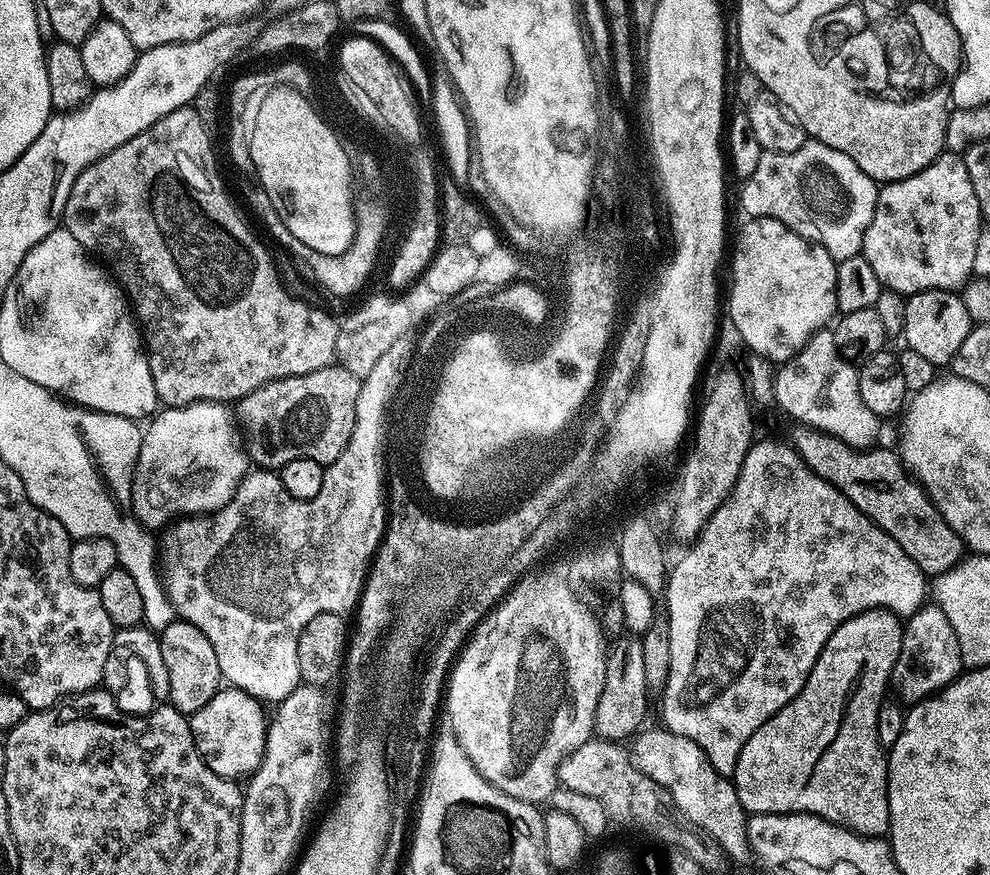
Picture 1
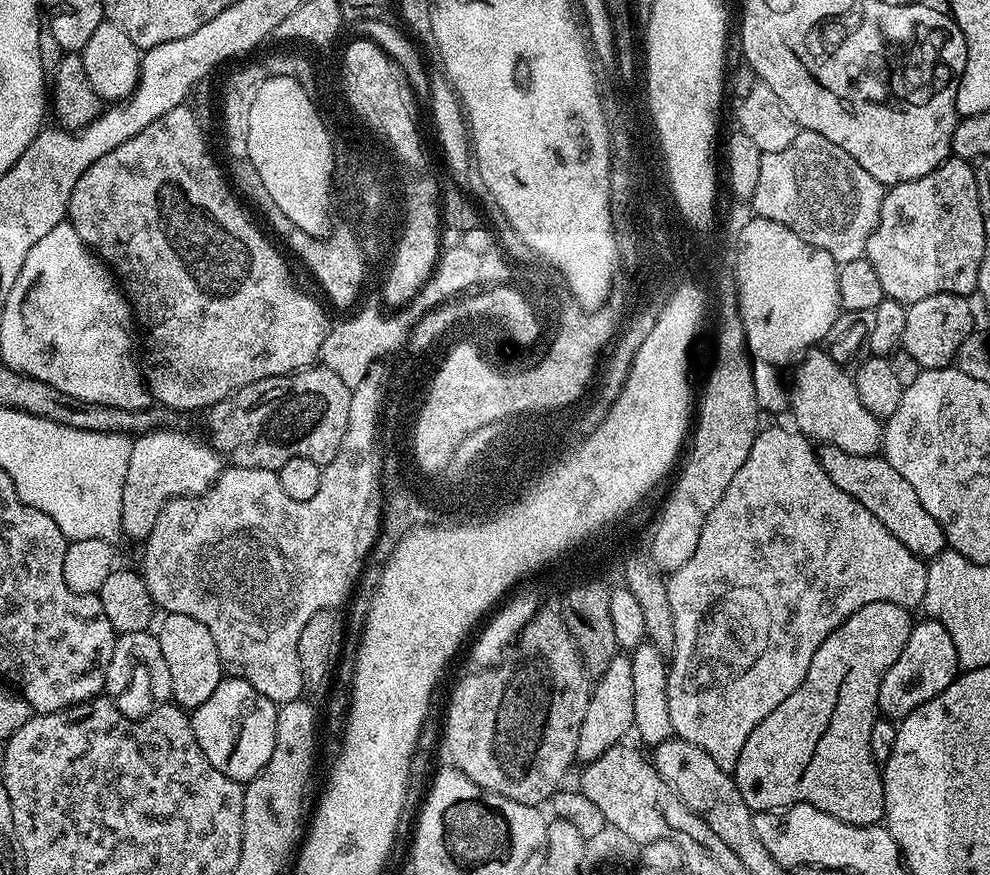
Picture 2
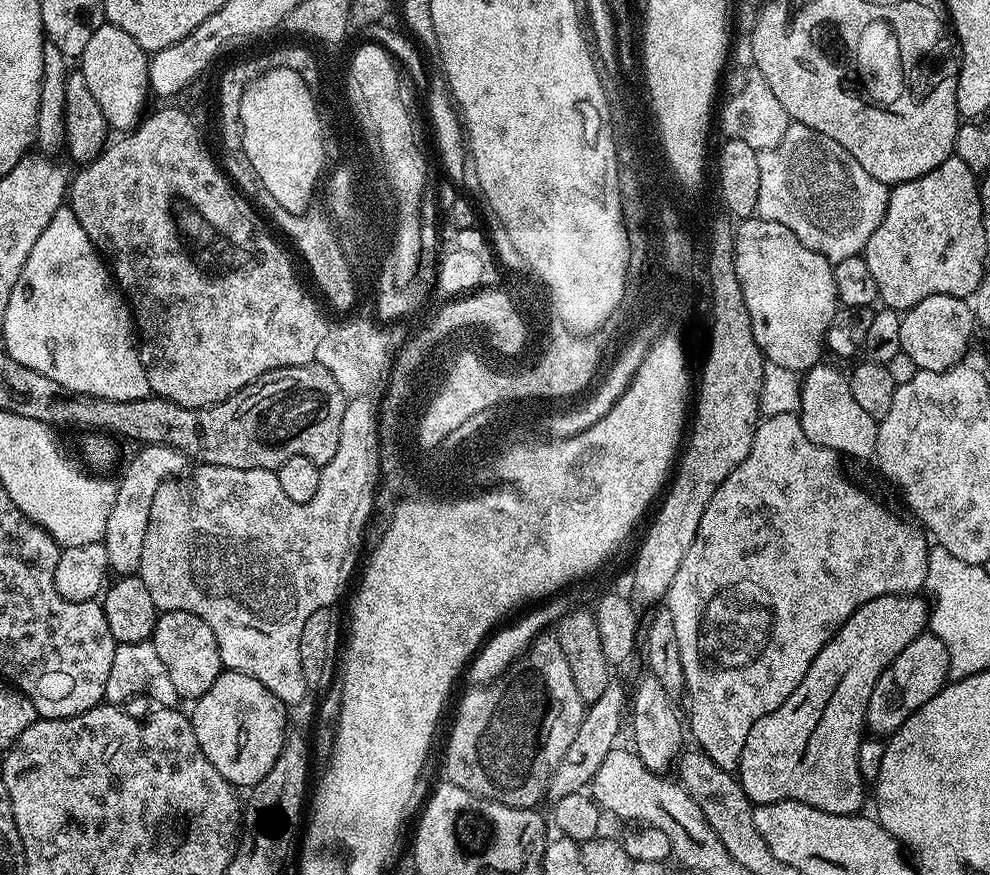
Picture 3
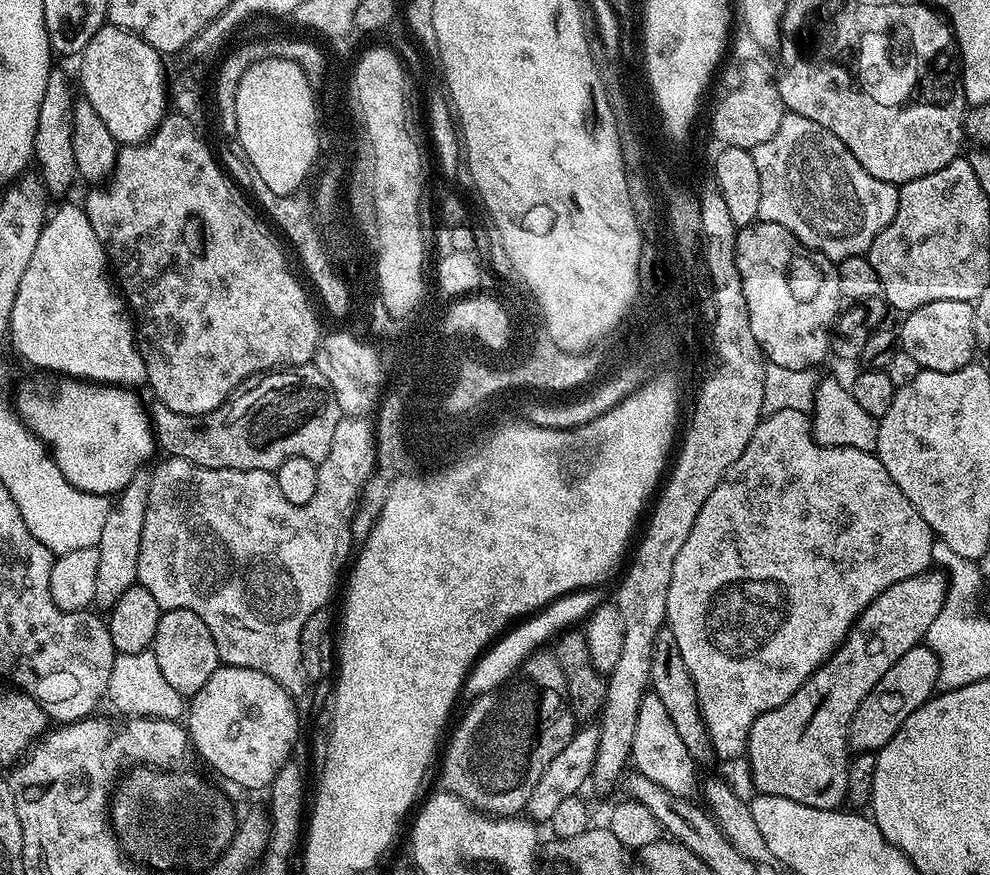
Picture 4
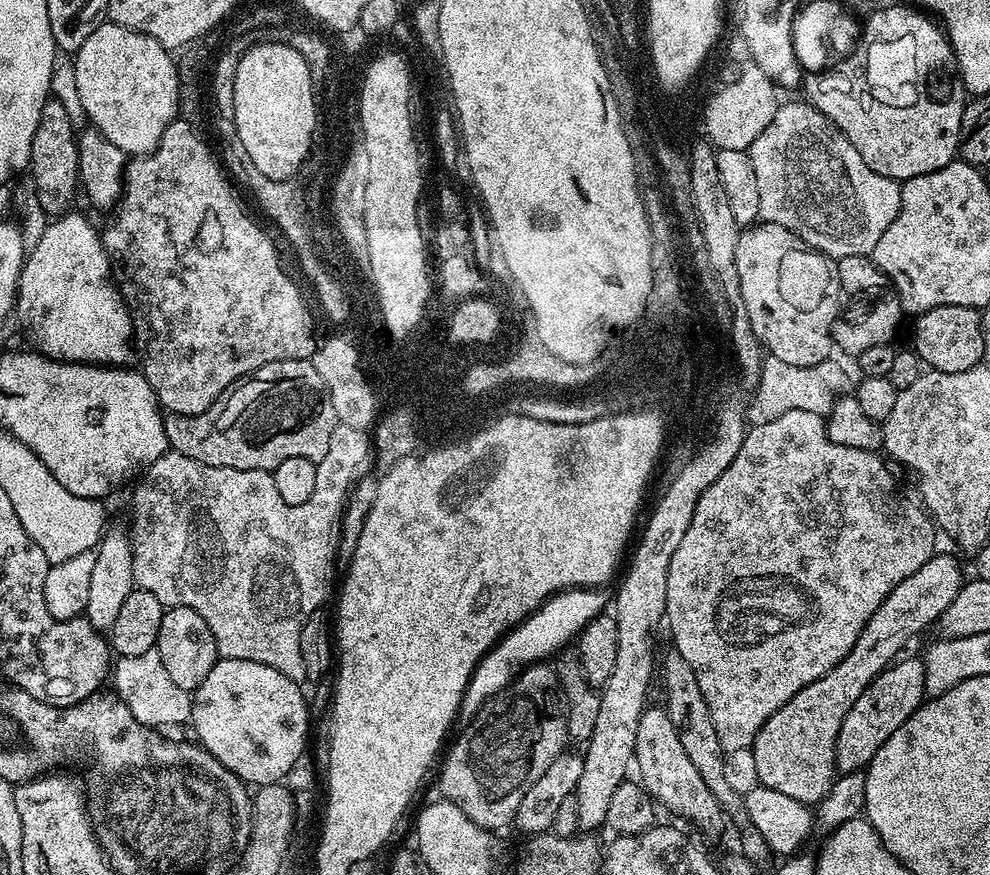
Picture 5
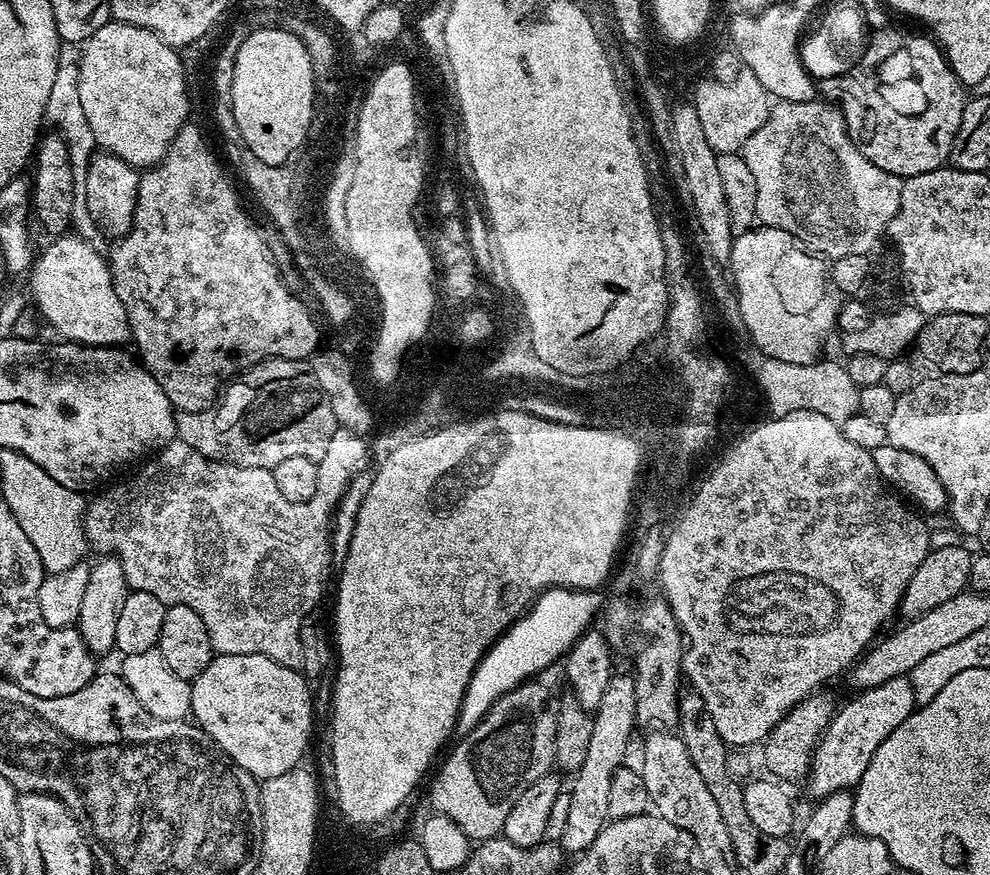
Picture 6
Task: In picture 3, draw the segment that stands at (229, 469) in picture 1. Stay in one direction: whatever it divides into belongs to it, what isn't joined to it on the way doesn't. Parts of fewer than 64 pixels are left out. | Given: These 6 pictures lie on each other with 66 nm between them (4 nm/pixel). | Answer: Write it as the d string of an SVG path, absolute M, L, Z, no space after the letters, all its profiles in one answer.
M146 444L139 449L140 453L124 468L124 473L118 476L114 510L110 510L110 518L106 520L106 534L102 543L106 546L108 567L117 577L133 575L140 567L142 558L142 542L146 542L146 526L150 522L150 502L154 502L154 494L167 480L185 475L186 458L178 450L161 444Z

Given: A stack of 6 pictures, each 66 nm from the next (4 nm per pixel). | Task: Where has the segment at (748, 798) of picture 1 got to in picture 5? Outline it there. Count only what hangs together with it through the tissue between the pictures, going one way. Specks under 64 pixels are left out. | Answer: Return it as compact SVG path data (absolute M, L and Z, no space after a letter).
M934 554L930 562L926 562L926 566L914 570L910 578L902 578L902 582L898 582L898 586L894 586L894 590L884 599L882 606L878 606L878 610L870 614L870 622L866 622L862 634L858 634L858 642L854 642L846 658L842 658L838 666L822 674L822 678L810 682L810 686L798 690L798 694L794 694L794 698L790 698L786 706L782 706L777 712L770 714L770 718L766 718L762 730L758 730L750 749L752 768L760 779L757 780L759 787L778 790L778 794L787 794L788 797L802 802L805 806L819 804L838 777L836 739L838 730L842 730L842 718L850 714L850 706L858 702L858 698L864 693L866 686L874 682L876 675L893 663L903 653L900 651L919 632L926 631L931 624L933 627L939 621L942 610L946 610L946 606L950 606L950 602L958 598L958 590L964 583L966 583L966 575L964 576L959 562L952 557L952 554Z

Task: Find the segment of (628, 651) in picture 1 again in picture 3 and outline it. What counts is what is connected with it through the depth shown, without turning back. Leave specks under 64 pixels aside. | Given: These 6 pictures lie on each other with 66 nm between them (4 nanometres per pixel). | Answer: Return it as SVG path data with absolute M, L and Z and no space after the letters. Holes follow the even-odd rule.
M614 680L606 691L585 709L584 718L578 728L577 737L569 745L566 755L558 764L551 780L548 783L546 793L549 801L555 802L558 798L564 798L569 794L583 791L592 781L594 774L598 772L598 767L608 753L612 752L617 743L617 736L620 732L622 722L626 720L628 712L628 692L624 690L620 681ZM616 740L616 741L615 741Z

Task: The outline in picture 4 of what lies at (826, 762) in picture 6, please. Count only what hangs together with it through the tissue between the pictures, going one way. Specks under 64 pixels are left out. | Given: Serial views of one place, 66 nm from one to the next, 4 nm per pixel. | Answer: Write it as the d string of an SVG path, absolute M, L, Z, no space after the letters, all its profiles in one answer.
M917 646L906 650L906 654L902 654L902 658L898 658L898 662L894 662L894 666L890 666L882 678L878 678L878 686L874 686L874 690L862 698L850 722L849 745L857 753L879 752L886 742L890 742L890 738L894 738L898 726L902 726L902 722L906 722L906 718L910 718L918 706L932 699L937 691L939 669L938 658L932 648Z

